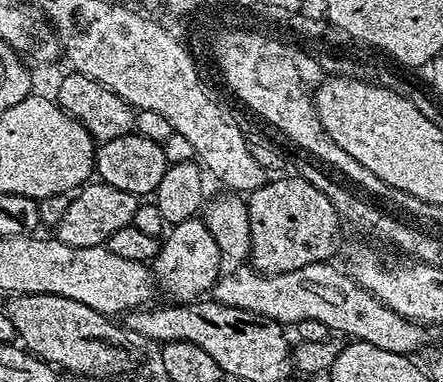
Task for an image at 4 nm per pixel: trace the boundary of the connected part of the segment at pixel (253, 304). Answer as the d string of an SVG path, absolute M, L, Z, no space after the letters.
M331 261L314 263L280 275L261 275L250 266L239 265L231 269L228 275L226 272L211 288L209 295L216 303L249 309L258 315L276 319L278 323L284 325L294 325L302 319L312 319L313 321L321 321L332 333L338 333L340 336L351 335L347 337L360 343L377 345L377 349L389 349L389 353L405 356L415 353L411 351L417 350L422 345L424 328L413 320L406 319L401 313L386 307L380 299L370 295L361 285L357 285L344 268L342 271L341 268L334 267L333 264L334 262Z

